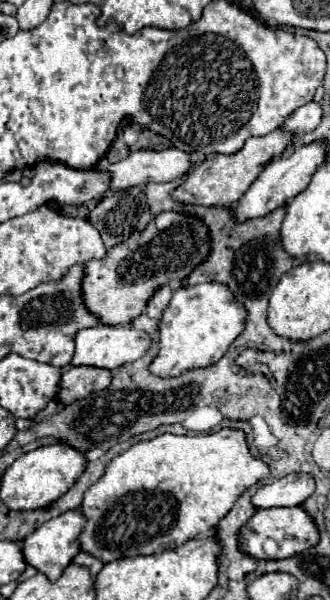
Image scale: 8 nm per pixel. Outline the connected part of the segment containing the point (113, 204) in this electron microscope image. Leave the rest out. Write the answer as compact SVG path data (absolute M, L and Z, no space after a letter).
M130 187L108 193L88 215L90 223L100 231L104 245L110 249L126 241L146 211L146 193L142 187Z

